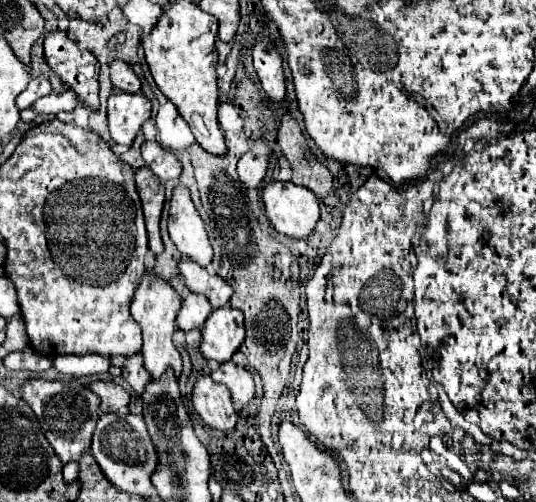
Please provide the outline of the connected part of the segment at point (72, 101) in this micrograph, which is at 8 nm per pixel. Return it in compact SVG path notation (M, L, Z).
M68 89L64 93L50 93L46 97L38 99L32 109L24 109L20 113L20 119L24 123L30 123L38 113L56 115L58 111L72 111L76 105L78 105L78 101L76 101L76 93L72 93L72 89Z

